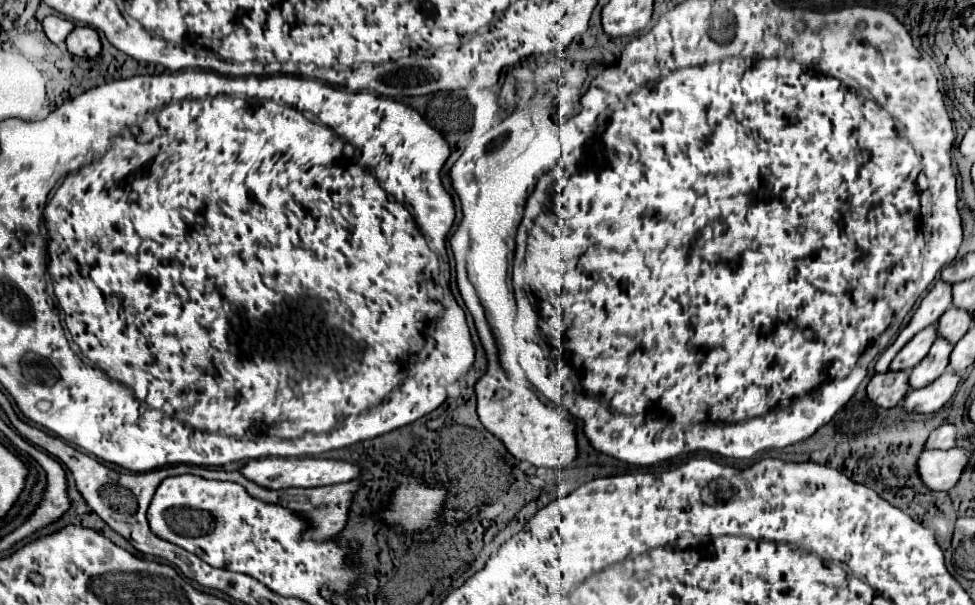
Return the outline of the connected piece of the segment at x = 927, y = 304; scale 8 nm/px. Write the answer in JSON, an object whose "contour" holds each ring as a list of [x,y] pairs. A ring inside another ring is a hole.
{"contour":[[[936,280],[936,284],[932,286],[932,290],[922,298],[922,302],[916,308],[916,312],[914,312],[912,320],[908,322],[908,326],[898,334],[898,338],[894,340],[894,344],[888,346],[884,350],[884,354],[880,354],[880,358],[876,362],[876,372],[888,370],[890,362],[894,360],[894,356],[910,342],[910,338],[916,336],[926,326],[936,324],[940,320],[940,316],[950,306],[952,306],[952,284],[948,284],[944,280]]]}

